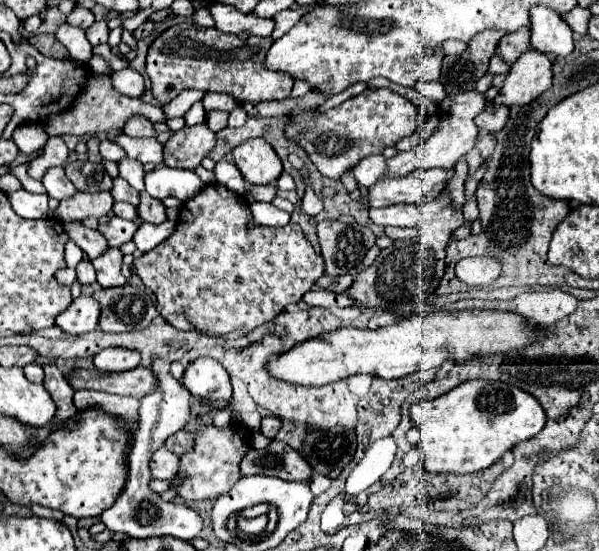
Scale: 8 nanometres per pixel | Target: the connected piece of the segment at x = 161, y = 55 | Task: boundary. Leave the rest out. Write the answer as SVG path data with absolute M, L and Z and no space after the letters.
M194 23L172 25L148 49L146 73L152 81L152 93L162 105L172 101L184 89L226 93L238 103L286 99L294 81L288 81L288 77L278 77L278 73L268 73L262 65L272 43L272 37L248 37L242 41L232 33L222 37L222 31L198 27Z

